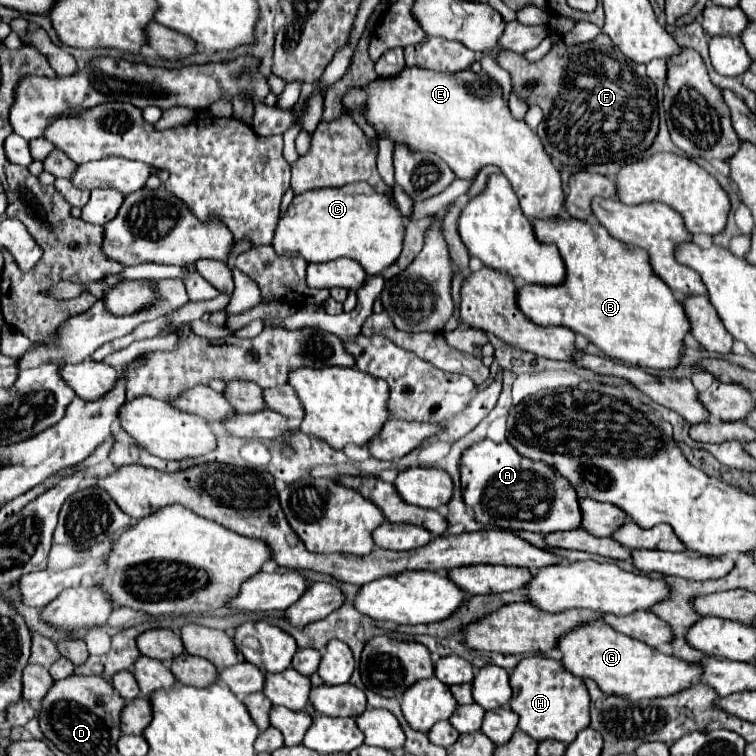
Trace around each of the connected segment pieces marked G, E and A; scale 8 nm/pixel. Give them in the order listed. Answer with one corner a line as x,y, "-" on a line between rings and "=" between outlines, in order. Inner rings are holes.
596,619
596,623
584,623
564,633
558,639
556,649
562,651
562,665
566,671
582,679
594,679
608,695
620,695
632,701
674,695
694,685
702,673
696,663
668,657
642,641
614,631
602,619
=
404,67
394,77
376,77
364,87
348,87
342,107
350,115
362,115
378,137
402,143
416,153
436,153
460,179
472,179
484,165
500,167
528,219
560,217
564,205
560,171
544,153
536,133
510,115
494,79
474,71
438,73
=
484,439
468,447
460,463
460,487
464,505
474,511
476,521
482,525
510,531
524,529
542,535
570,531
580,525
578,497
572,485
552,471
548,463
524,459
508,443

